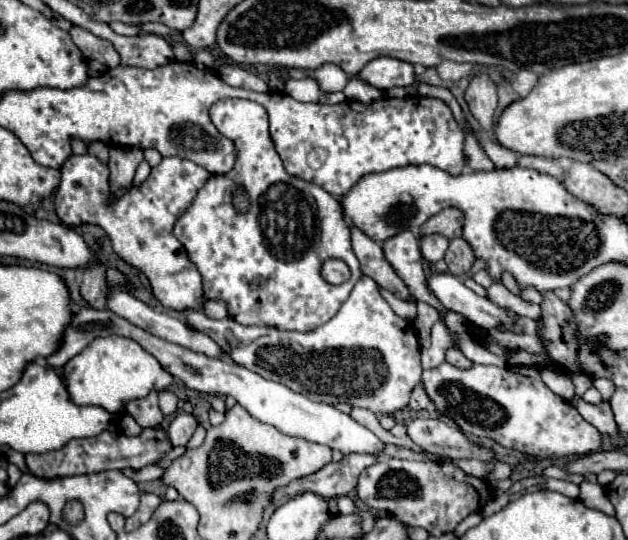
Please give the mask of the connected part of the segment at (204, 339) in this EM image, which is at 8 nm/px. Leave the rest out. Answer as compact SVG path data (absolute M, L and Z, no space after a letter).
M119 288L109 290L109 294L107 294L107 310L115 312L117 316L129 320L133 326L145 328L147 332L151 332L151 334L155 334L155 336L159 336L159 338L163 338L163 340L167 340L167 342L173 342L173 344L191 348L191 350L195 350L195 352L203 352L203 354L213 356L213 358L215 358L215 356L225 356L225 352L223 352L207 334L189 328L179 316L175 316L175 314L171 314L171 312L167 312L167 310L161 310L161 308L153 310L151 306L147 306L147 304L141 302L141 300L137 300L133 294L129 294L129 292L125 292L125 290L119 290Z

